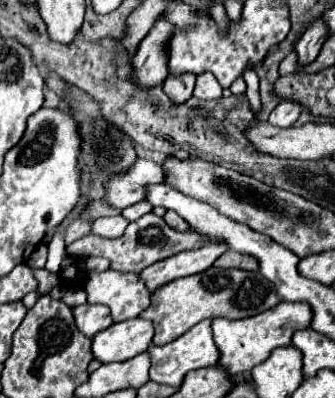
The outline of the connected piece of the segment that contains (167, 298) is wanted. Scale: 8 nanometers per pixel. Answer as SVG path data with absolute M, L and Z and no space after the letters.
M209 268L203 274L193 274L189 278L181 278L157 288L157 292L151 294L151 306L141 312L141 316L153 322L153 344L161 346L179 338L203 318L249 318L259 312L265 312L271 306L277 306L277 302L281 302L281 298L277 296L277 292L273 292L273 284L269 284L269 280L265 280L259 272Z

